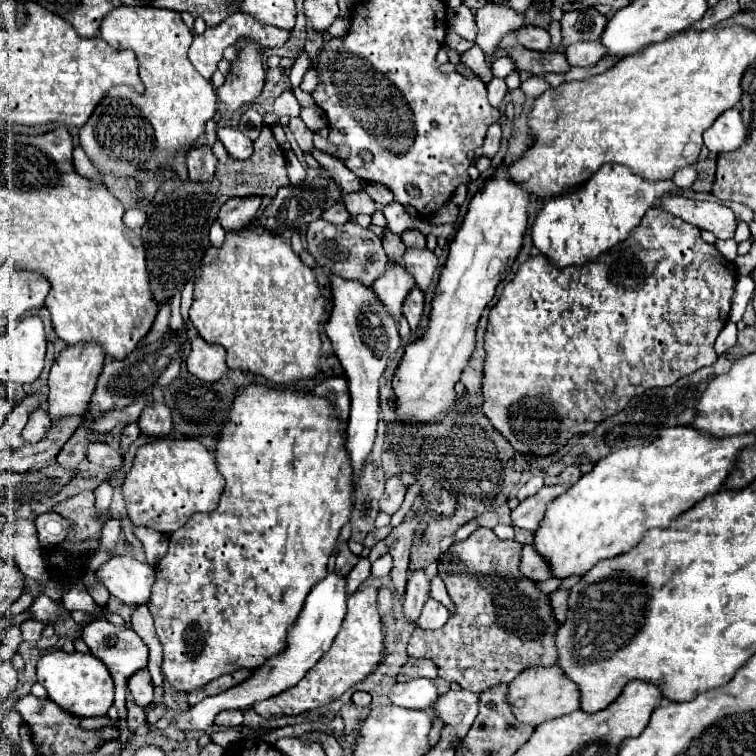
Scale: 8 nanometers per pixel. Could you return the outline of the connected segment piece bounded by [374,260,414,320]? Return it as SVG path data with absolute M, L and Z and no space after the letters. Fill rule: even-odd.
M388 260L386 272L374 280L374 292L380 296L382 304L392 312L392 316L398 320L402 316L402 302L410 288L414 286L414 280L410 272L404 268L404 264L392 264Z

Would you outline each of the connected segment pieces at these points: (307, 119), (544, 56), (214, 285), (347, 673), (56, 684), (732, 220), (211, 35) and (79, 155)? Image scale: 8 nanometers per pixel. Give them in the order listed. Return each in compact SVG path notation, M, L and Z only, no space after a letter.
M312 106L312 108L302 108L302 110L300 110L300 118L304 120L304 124L306 124L312 132L316 132L316 130L322 128L322 126L326 126L324 112L320 112L320 108L316 108L316 106Z
M520 44L506 48L506 54L512 58L516 70L526 70L532 76L544 76L544 74L564 74L570 70L570 64L564 56L564 52L536 52L528 50Z
M256 220L238 232L226 232L222 246L210 246L200 264L200 276L194 280L194 304L190 320L198 334L186 360L190 374L204 382L220 380L228 368L260 374L276 384L294 384L314 378L320 358L320 318L324 314L324 298L318 290L312 268L308 268L288 242L274 236Z
M366 586L356 590L348 598L348 610L342 622L338 636L334 638L332 648L320 658L320 662L290 690L276 694L268 700L256 702L254 710L262 718L276 718L276 716L298 716L306 710L316 710L336 698L340 698L348 688L362 682L384 656L384 626L382 618L376 610L376 588Z
M50 650L44 654L36 664L36 678L46 688L48 696L60 704L60 708L72 712L80 718L92 718L102 716L108 712L108 708L114 702L114 682L104 668L104 664L90 652L62 652L62 650Z
M664 194L660 196L658 204L662 206L668 214L682 218L684 222L712 232L720 240L734 238L736 232L736 216L730 208L720 206L718 202L700 202L684 196L672 196Z
M236 12L236 14L228 16L228 20L224 20L220 26L216 26L216 28L206 28L204 34L194 36L194 42L192 42L190 50L188 50L188 58L190 58L190 62L194 64L194 68L196 68L206 80L210 80L210 76L212 76L212 74L216 72L216 68L218 68L218 62L222 60L224 48L228 48L230 44L236 44L236 42L242 40L242 38L256 40L258 44L274 44L274 38L276 38L274 34L280 34L280 46L286 44L288 38L290 38L290 30L282 30L282 28L264 24L264 22L260 22L260 20L252 18L252 16L248 16L246 12Z
M76 148L76 150L74 150L74 166L76 166L76 170L78 170L82 176L92 178L92 180L102 180L102 178L98 176L96 168L90 164L90 160L88 160L88 156L86 156L86 152L84 152L82 148Z

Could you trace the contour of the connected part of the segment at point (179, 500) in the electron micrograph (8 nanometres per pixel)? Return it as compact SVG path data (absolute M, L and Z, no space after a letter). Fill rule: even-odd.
M154 438L138 448L132 468L124 476L122 496L132 524L172 534L192 514L212 512L224 486L226 482L216 468L214 454L196 438Z

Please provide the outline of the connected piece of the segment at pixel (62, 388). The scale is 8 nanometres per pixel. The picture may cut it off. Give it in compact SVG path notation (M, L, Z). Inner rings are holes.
M86 342L86 344L74 344L74 346L66 346L58 358L52 364L50 376L48 376L48 388L50 388L50 396L48 396L48 404L50 404L50 420L56 422L64 416L76 416L82 414L86 410L86 404L90 402L90 396L96 388L96 380L102 372L104 366L104 350L98 342Z

